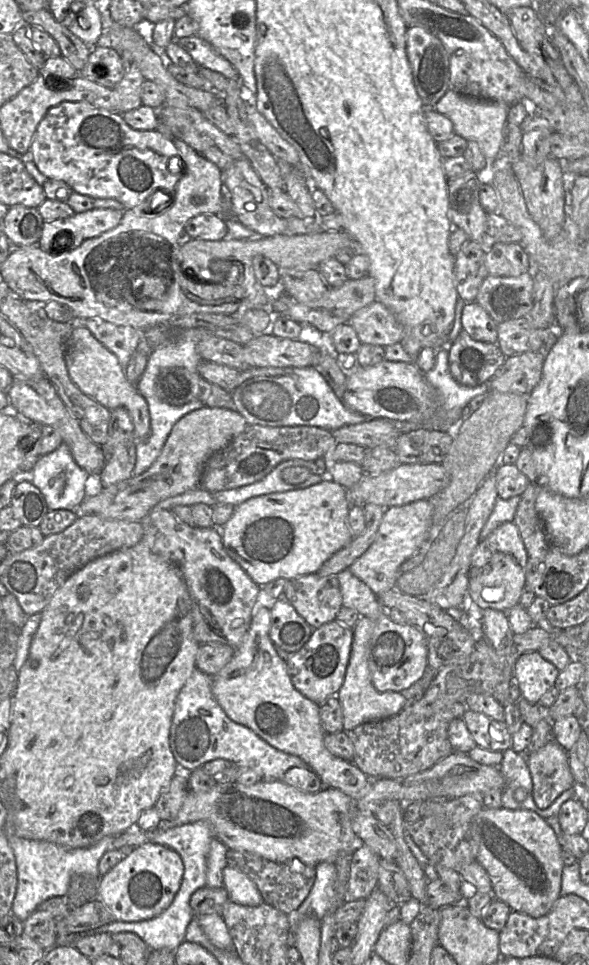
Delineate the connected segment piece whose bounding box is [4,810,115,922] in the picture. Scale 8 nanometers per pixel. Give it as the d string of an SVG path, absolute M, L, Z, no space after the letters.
M12 810L7 813L4 831L17 868L17 888L11 913L22 922L26 921L44 901L53 897L65 896L73 874L101 878L98 870L99 861L107 851L111 850L112 842L115 839L113 836L108 836L92 846L71 849L48 841L20 838L15 834Z

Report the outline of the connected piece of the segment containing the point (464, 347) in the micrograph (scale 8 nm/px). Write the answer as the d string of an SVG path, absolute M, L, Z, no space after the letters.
M464 330L461 331L452 344L448 344L448 358L453 378L459 384L467 387L488 384L506 359L497 344L474 340Z

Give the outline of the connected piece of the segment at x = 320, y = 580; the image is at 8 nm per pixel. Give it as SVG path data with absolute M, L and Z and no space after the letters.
M307 574L288 580L282 596L313 628L336 620L342 595L336 576Z

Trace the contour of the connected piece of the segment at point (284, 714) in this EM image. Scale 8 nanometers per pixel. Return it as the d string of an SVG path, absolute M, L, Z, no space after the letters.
M259 607L255 610L248 631L232 659L212 677L212 693L225 714L237 724L251 729L261 739L287 754L301 758L315 772L324 787L339 789L353 799L363 797L370 786L370 778L356 765L330 753L324 745L324 731L319 709L320 706L298 692L291 681L286 662L278 654L269 637L270 610Z

